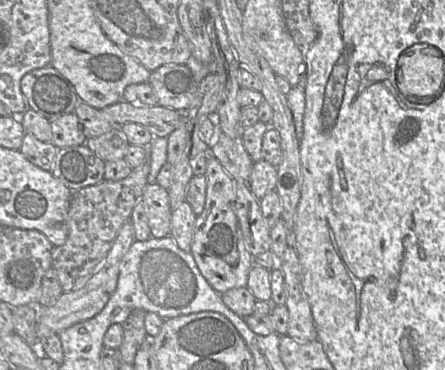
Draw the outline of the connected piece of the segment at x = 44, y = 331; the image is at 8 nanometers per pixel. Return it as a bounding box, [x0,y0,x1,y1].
[37,221,135,339]

